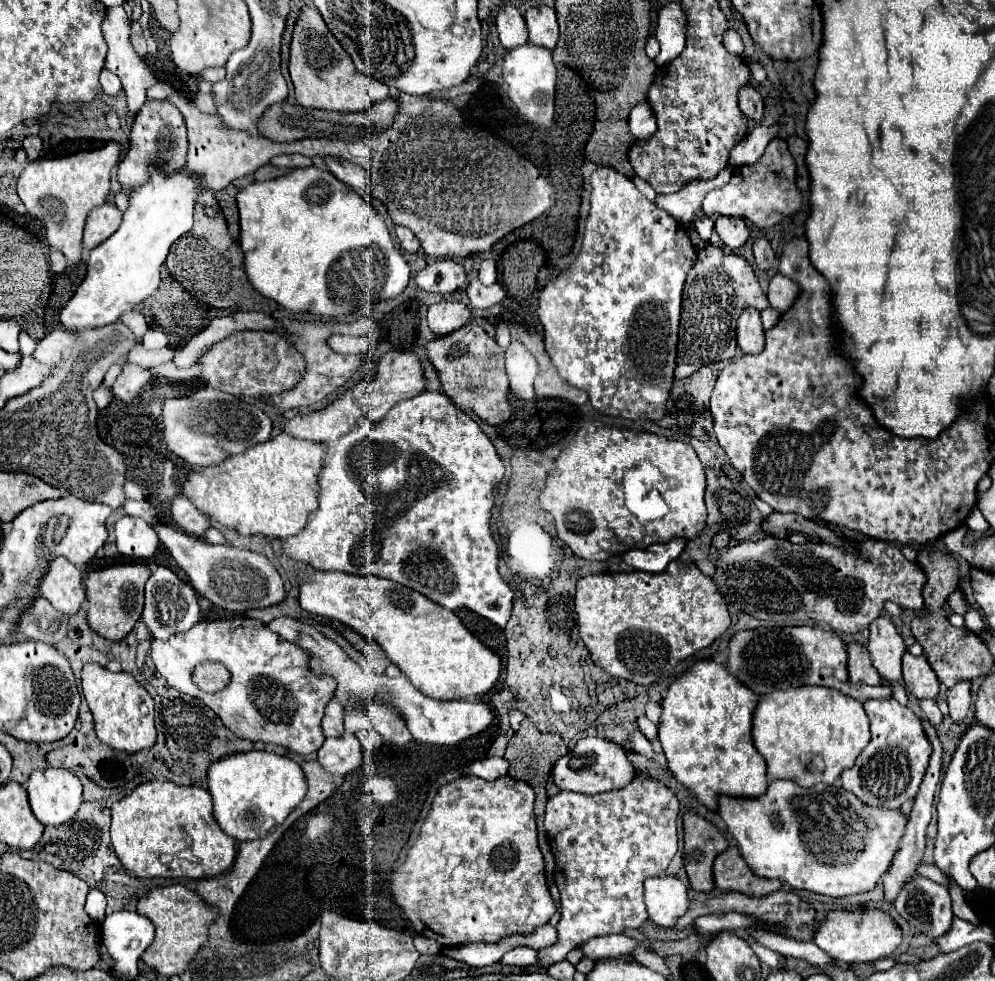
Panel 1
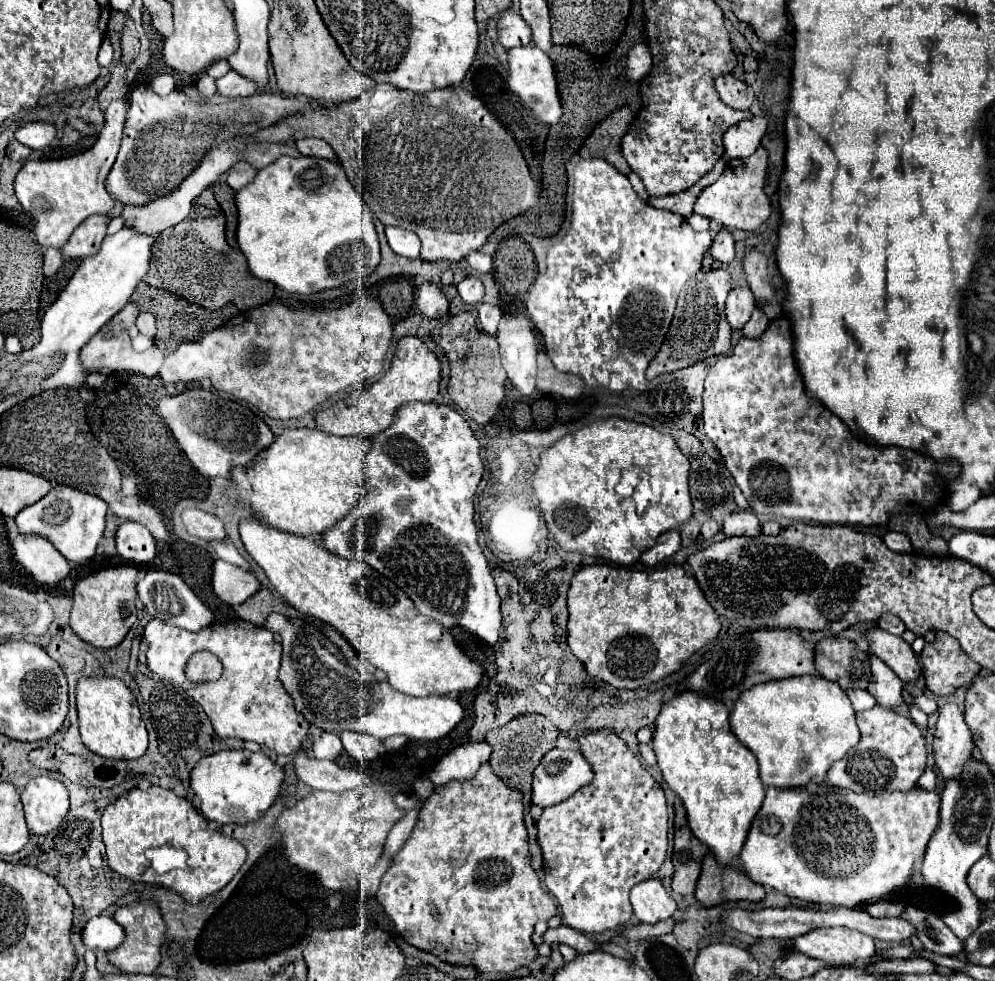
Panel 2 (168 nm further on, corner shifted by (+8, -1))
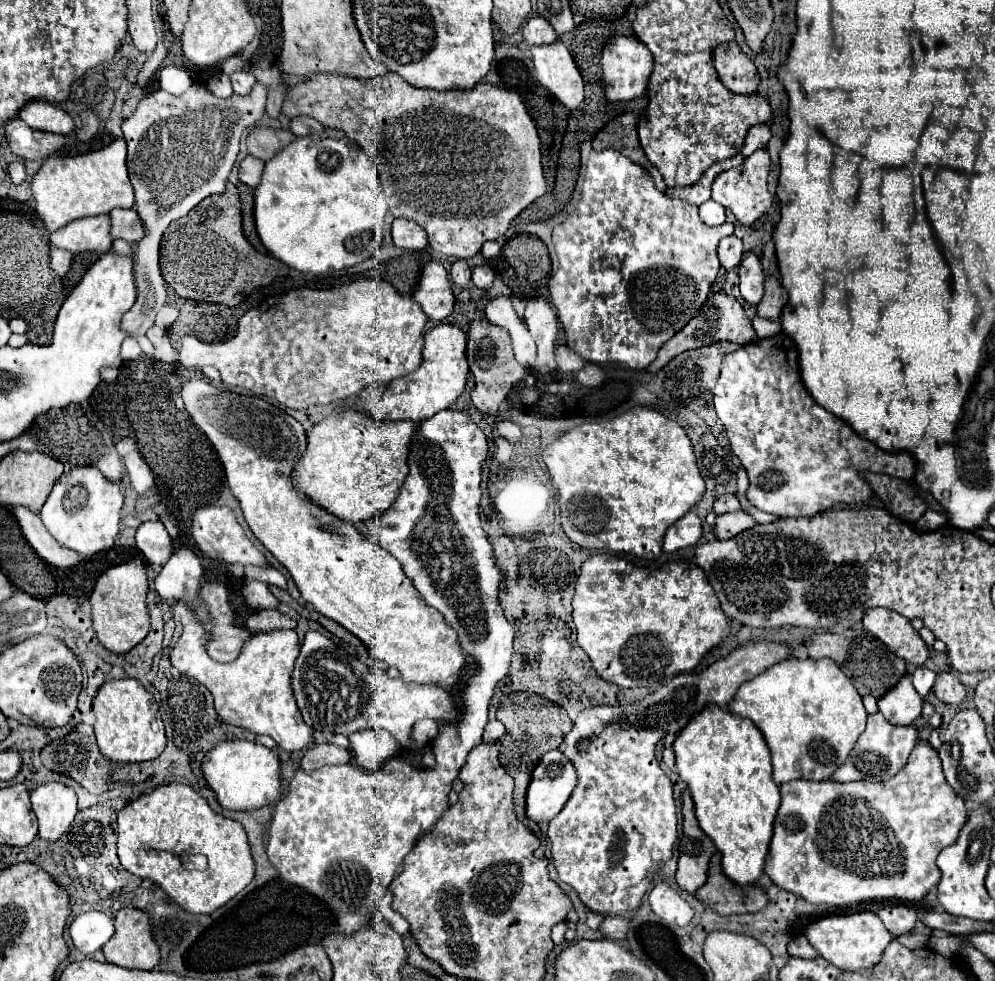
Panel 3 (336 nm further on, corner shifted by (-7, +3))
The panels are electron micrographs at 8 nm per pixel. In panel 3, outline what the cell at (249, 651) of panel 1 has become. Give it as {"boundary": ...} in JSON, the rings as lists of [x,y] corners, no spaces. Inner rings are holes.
{"boundary":[[[173,605],[173,617],[175,615],[179,617],[183,631],[173,643],[169,659],[181,673],[195,677],[211,691],[215,711],[225,723],[247,727],[259,735],[269,735],[279,749],[289,753],[313,745],[313,729],[303,723],[291,689],[291,671],[299,655],[299,639],[295,631],[257,633],[245,643],[241,655],[233,663],[215,663],[205,649],[209,635],[197,619],[193,619],[191,611],[183,605]]]}

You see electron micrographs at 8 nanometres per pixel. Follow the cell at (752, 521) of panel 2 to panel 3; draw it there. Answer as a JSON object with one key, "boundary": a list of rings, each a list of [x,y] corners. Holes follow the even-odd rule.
{"boundary":[[[743,509],[739,513],[725,513],[725,515],[717,515],[715,519],[715,537],[719,541],[725,541],[725,539],[731,539],[735,535],[739,535],[741,531],[753,527],[755,521],[751,519],[751,515],[747,515]]]}

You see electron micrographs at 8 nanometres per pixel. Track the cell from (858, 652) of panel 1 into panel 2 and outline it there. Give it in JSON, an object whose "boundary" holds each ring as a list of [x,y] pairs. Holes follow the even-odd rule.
{"boundary":[[[840,637],[820,641],[816,647],[816,669],[842,689],[866,689],[870,679],[868,653],[860,651],[854,641]]]}

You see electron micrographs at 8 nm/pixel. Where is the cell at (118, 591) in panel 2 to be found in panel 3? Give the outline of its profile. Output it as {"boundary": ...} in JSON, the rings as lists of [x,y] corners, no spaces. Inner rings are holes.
{"boundary":[[[127,561],[105,571],[89,597],[93,609],[93,627],[101,645],[113,653],[127,653],[149,633],[149,611],[145,595],[149,591],[149,579],[143,561]]]}

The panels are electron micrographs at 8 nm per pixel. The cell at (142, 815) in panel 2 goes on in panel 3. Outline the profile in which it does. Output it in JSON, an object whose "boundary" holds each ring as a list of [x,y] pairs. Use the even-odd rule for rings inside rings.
{"boundary":[[[169,783],[127,803],[117,815],[117,855],[121,865],[163,887],[163,893],[193,915],[211,915],[237,893],[241,893],[255,875],[247,833],[241,823],[215,813],[209,803],[183,783]],[[191,853],[183,867],[181,855]],[[205,863],[205,871],[189,871]]]}

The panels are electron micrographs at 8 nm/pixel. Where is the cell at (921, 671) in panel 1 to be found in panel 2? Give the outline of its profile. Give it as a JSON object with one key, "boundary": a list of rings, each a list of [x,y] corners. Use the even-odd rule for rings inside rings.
{"boundary":[[[880,627],[868,631],[866,637],[870,643],[870,651],[876,653],[880,659],[884,659],[884,663],[900,677],[900,681],[916,683],[922,677],[918,657],[902,637],[888,635]]]}

